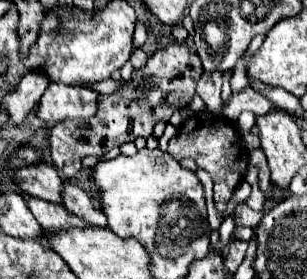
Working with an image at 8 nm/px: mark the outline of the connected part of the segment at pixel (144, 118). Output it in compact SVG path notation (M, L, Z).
M173 42L169 48L149 56L141 70L135 70L131 80L115 94L101 94L101 106L95 118L85 122L59 122L51 128L51 160L63 178L73 178L81 170L81 162L87 156L103 156L115 146L135 140L137 136L149 138L157 120L169 120L175 110L187 106L195 94L195 82L201 76L203 66L195 52L187 44Z

